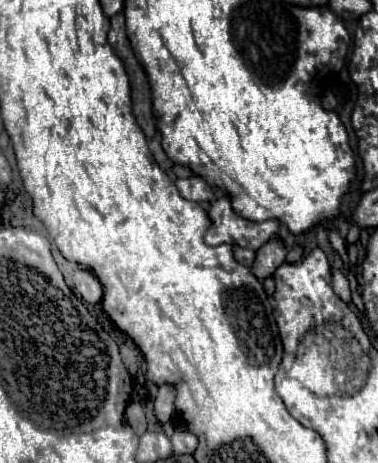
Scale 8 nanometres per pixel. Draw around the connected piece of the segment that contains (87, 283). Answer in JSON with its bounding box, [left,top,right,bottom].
[73,270,103,304]

